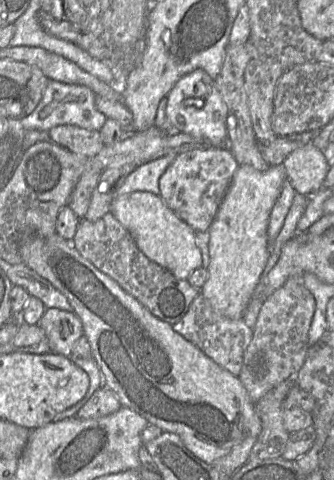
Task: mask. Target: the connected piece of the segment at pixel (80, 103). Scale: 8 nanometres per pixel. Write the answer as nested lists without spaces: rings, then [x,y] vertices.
[[[49,80],[36,109],[20,119],[26,130],[48,131],[58,125],[74,125],[100,131],[107,117],[96,108],[96,94],[86,86]]]

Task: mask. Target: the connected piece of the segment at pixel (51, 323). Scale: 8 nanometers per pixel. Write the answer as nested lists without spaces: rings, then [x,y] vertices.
[[[56,308],[46,309],[38,325],[48,339],[51,352],[67,357],[72,355],[76,341],[84,335],[83,324],[75,313]]]

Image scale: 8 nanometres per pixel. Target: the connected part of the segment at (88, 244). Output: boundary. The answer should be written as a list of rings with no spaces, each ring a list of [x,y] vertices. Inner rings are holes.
[[[111,212],[94,222],[81,219],[71,243],[84,258],[115,280],[154,316],[172,326],[183,318],[200,294],[200,289],[193,287],[187,280],[178,279],[169,270],[150,260]]]

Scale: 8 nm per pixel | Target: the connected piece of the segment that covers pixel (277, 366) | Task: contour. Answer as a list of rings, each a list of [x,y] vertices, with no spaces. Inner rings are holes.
[[[304,272],[291,274],[282,287],[264,300],[239,374],[253,403],[282,382],[294,378],[303,367],[308,355],[308,333],[315,308],[315,298],[304,283]]]

